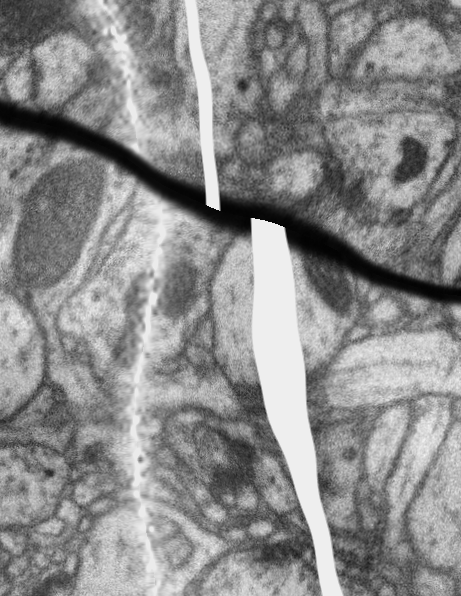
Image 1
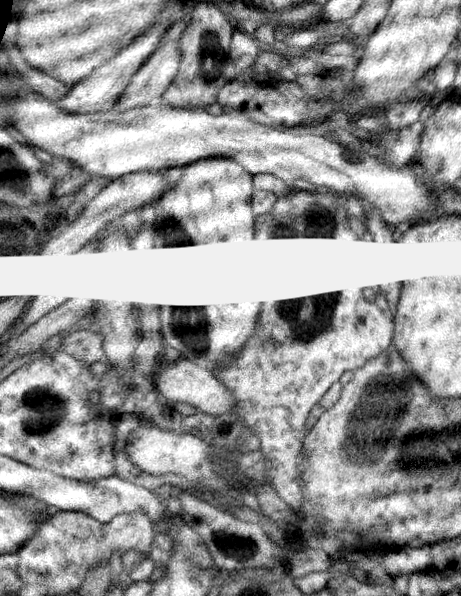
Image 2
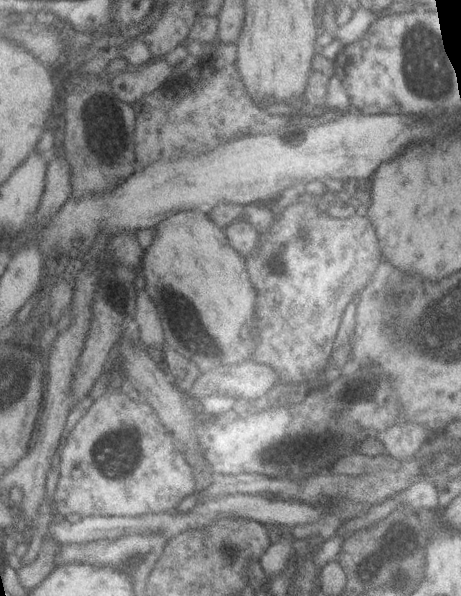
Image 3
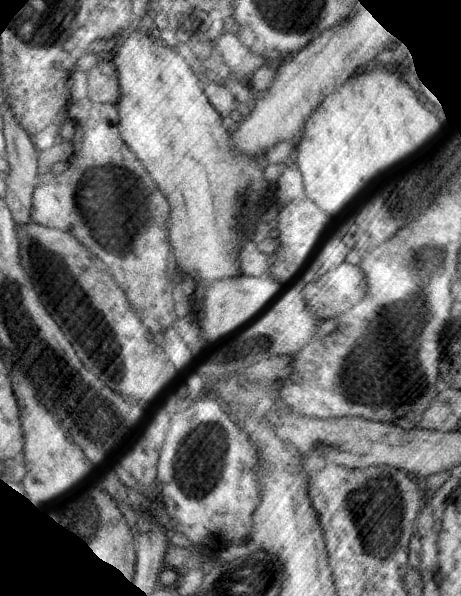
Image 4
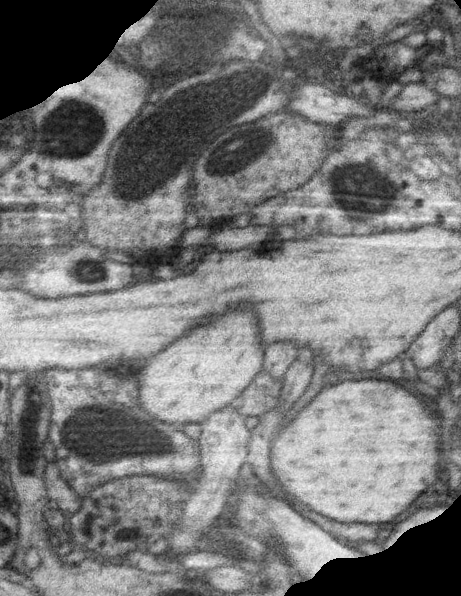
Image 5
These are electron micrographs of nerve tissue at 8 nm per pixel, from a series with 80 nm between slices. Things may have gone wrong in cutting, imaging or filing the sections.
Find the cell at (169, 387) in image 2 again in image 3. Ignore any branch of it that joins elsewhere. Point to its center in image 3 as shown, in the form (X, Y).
(244, 379)

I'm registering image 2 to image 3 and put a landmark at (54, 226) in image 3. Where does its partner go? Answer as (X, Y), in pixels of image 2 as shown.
(108, 133)

